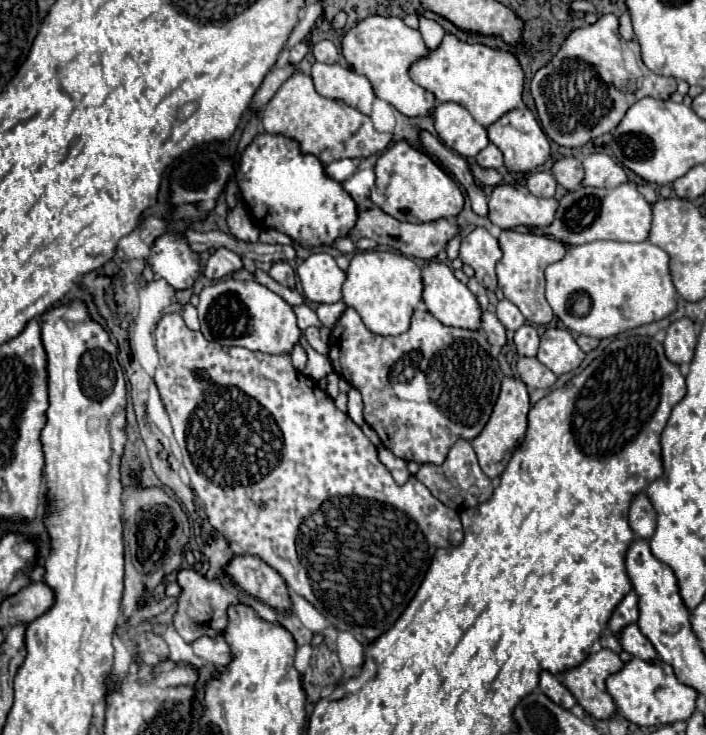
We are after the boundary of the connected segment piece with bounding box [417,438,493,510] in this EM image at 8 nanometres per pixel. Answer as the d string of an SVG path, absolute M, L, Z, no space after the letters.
M459 438L453 444L453 448L449 450L443 464L421 464L417 478L433 492L433 496L437 500L441 500L445 506L455 508L455 510L479 506L479 504L487 502L491 498L491 492L493 492L491 480L481 472L479 464L477 464L477 456L473 452L473 446L463 438Z

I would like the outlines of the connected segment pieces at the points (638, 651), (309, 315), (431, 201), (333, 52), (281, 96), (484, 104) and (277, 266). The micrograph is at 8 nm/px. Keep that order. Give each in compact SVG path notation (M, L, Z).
M629 624L627 628L623 628L619 632L619 642L623 646L625 652L629 652L631 656L637 656L641 660L655 660L657 658L657 650L653 648L653 644L641 634L637 624Z
M305 304L293 306L293 312L297 316L297 326L301 328L301 332L305 332L309 326L321 326L315 310L311 310L309 306L305 306Z
M397 142L385 150L375 164L377 182L371 189L370 199L387 214L405 222L431 222L439 218L453 218L463 208L463 194L439 164L425 152L411 148L407 142Z
M321 40L313 46L313 56L317 58L317 62L325 62L325 64L335 64L339 58L337 48L333 46L333 42L329 40Z
M295 72L277 90L273 100L265 106L261 122L265 132L281 134L299 142L301 154L311 154L319 158L321 164L329 164L341 158L365 158L385 150L393 140L393 134L377 132L371 118L361 114L359 110L347 106L341 100L319 96L313 88L311 76L303 72Z
M445 32L435 50L429 50L427 56L411 64L409 76L413 82L433 92L437 102L455 102L467 108L469 114L485 128L499 120L505 112L523 106L525 76L517 56L485 44L461 42L449 32Z
M273 262L271 264L271 270L269 270L269 276L279 282L281 286L287 286L291 290L297 288L297 278L295 278L295 270L287 264L287 262Z

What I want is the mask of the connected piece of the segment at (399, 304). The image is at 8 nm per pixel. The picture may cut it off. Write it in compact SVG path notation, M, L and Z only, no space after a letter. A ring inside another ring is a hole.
M369 250L353 256L343 282L343 302L357 310L367 330L379 336L399 336L409 328L413 308L421 302L421 268L391 250Z

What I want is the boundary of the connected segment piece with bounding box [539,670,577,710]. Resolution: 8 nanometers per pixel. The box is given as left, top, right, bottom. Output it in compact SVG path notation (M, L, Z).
M543 670L541 672L541 678L539 678L539 688L541 688L541 692L543 694L547 694L555 704L561 704L563 708L573 708L577 702L575 702L575 698L573 698L573 694L561 684L561 680L555 676L555 674L551 674L551 672L547 672L547 670Z

